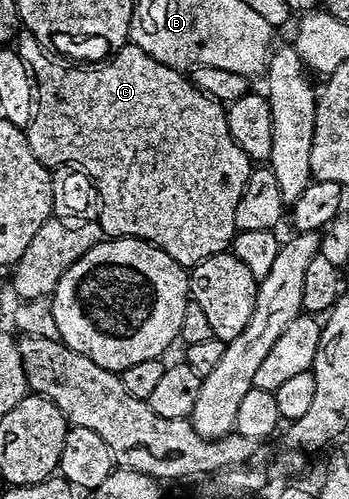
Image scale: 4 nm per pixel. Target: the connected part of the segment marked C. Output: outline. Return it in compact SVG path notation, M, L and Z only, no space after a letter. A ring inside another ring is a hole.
M20 28L17 34L17 48L21 59L25 59L25 63L31 69L32 77L37 79L35 114L31 124L25 130L29 147L33 155L37 155L39 162L45 166L56 167L74 163L91 177L99 189L102 201L98 222L102 226L102 232L108 238L138 237L141 241L150 241L158 249L166 251L178 265L184 267L194 267L213 255L230 250L231 240L237 232L235 227L237 199L241 199L245 191L245 183L251 174L253 162L245 155L245 151L236 143L231 134L227 122L227 110L220 102L213 100L208 93L203 93L186 72L180 71L176 66L166 65L153 59L134 43L122 45L102 63L68 63L53 55L52 50L44 47L28 29Z

